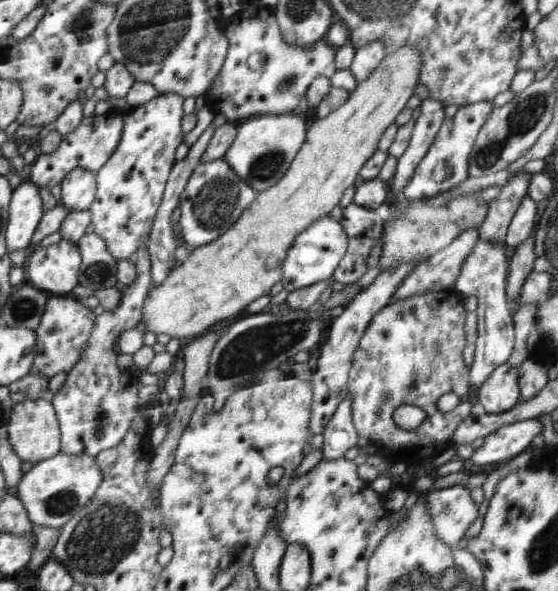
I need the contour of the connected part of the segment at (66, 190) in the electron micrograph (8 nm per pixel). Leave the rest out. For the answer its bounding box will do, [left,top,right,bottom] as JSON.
[60,168,97,211]

